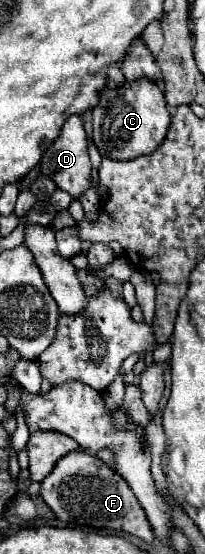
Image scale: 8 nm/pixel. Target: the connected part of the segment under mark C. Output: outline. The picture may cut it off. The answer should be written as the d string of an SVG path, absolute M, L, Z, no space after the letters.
M139 79L139 83L125 81L115 87L107 85L99 95L99 103L93 107L93 143L105 157L133 159L151 153L163 141L169 121L171 115L163 91L151 79Z

